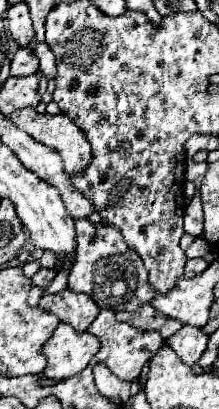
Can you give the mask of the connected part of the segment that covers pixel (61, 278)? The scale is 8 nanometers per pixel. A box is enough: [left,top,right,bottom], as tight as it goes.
[47,269,69,293]

